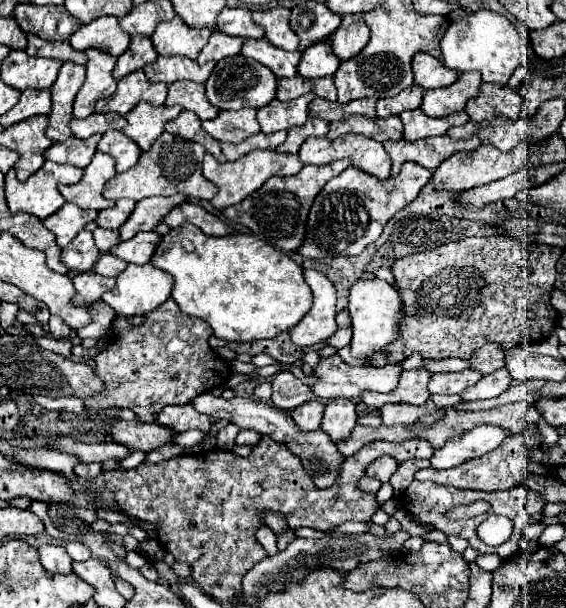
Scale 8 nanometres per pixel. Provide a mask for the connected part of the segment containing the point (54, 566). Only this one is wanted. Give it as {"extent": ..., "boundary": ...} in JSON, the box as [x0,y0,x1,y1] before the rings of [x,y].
{"extent":[39,546,73,574],"boundary":[[[41,546],[39,548],[39,558],[41,558],[41,564],[49,570],[49,572],[57,572],[57,574],[71,574],[73,568],[71,568],[71,558],[69,554],[65,552],[65,548],[59,548],[59,546]]]}

